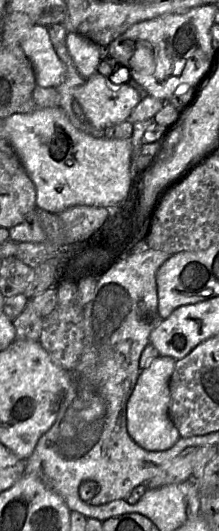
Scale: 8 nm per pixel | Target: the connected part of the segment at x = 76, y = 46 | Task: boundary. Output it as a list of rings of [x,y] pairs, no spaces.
[[[74,32],[67,33],[66,44],[74,65],[83,78],[87,79],[98,73],[101,46]]]

